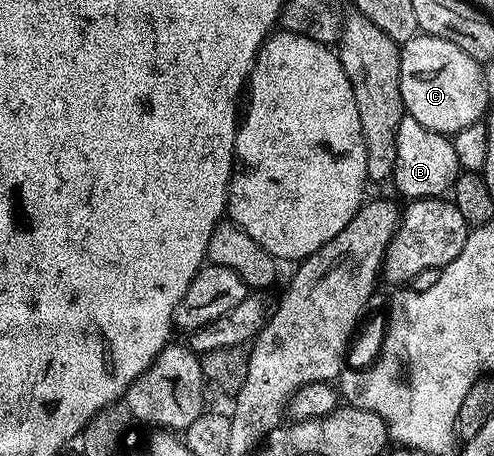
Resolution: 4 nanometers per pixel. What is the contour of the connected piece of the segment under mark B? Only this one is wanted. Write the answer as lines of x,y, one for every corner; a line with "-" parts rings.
403,116
396,128
396,168
392,179
392,186
403,194
403,199
436,198
445,195
453,187
459,173
453,141
440,132
432,132
432,128
424,128
420,120

